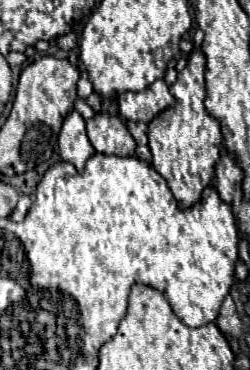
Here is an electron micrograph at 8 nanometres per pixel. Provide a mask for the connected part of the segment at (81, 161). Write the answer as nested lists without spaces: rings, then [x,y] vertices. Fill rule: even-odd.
[[[76,110],[68,114],[68,118],[62,124],[62,130],[58,136],[58,148],[60,148],[62,160],[72,162],[78,172],[84,170],[86,160],[96,152],[86,136],[86,122]]]

